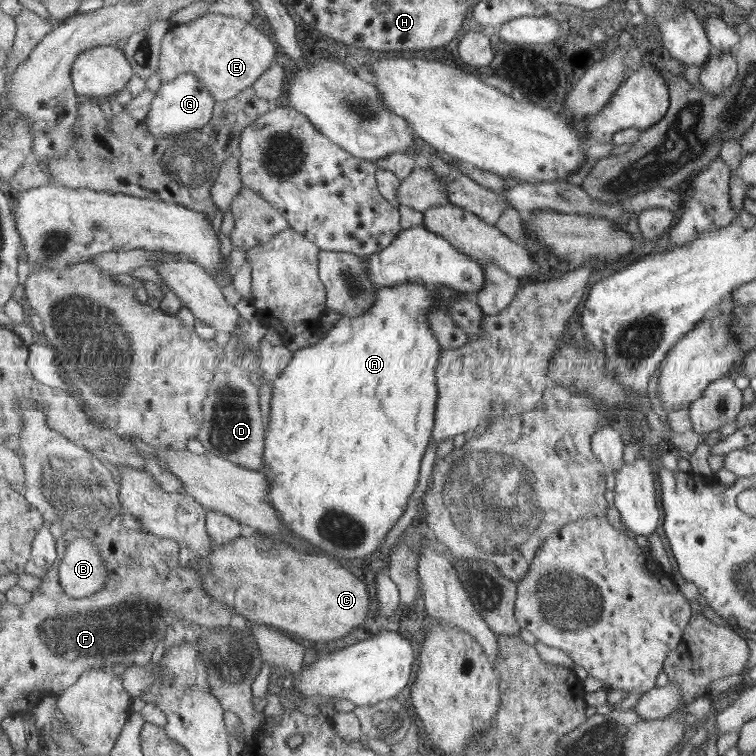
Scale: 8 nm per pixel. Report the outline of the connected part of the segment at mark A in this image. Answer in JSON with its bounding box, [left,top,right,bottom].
[263,285,441,558]

